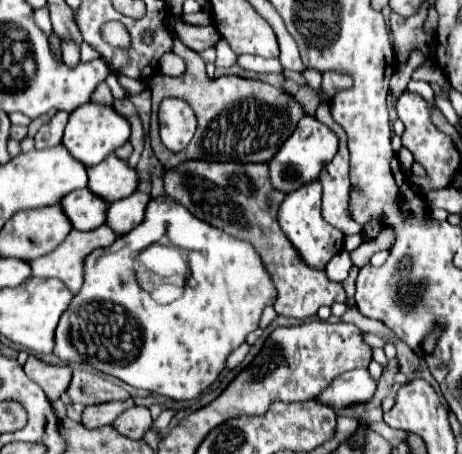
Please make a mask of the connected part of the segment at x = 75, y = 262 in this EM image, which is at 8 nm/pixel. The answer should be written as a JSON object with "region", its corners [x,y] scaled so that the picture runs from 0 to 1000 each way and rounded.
{"region":[[[221,496],[199,509],[156,504],[113,557],[74,570],[69,606],[74,610],[126,610],[143,623],[156,645],[169,645],[182,623],[182,570],[212,544],[234,544],[255,526],[255,518]]]}

